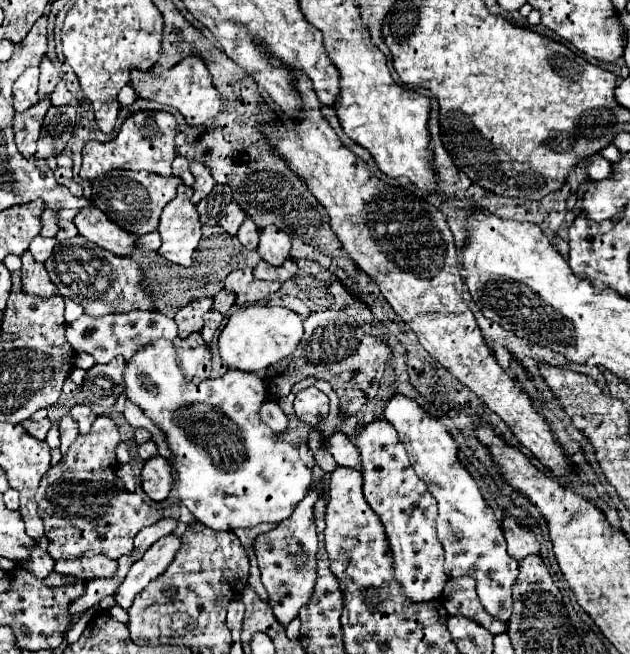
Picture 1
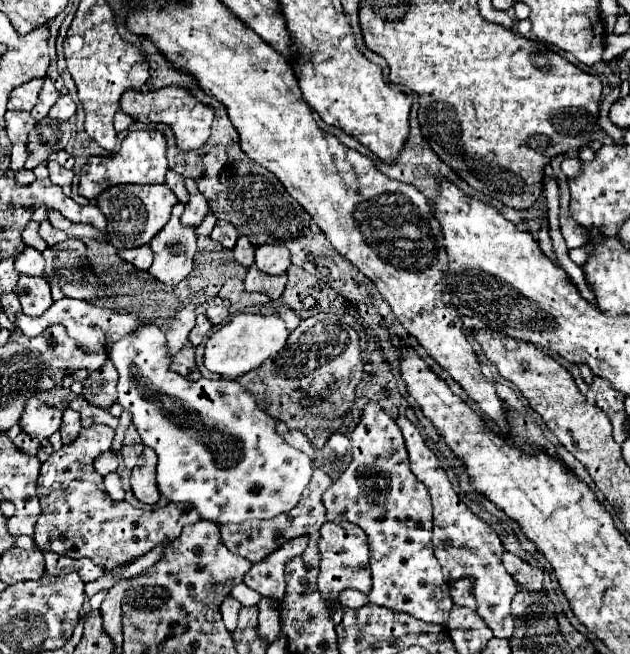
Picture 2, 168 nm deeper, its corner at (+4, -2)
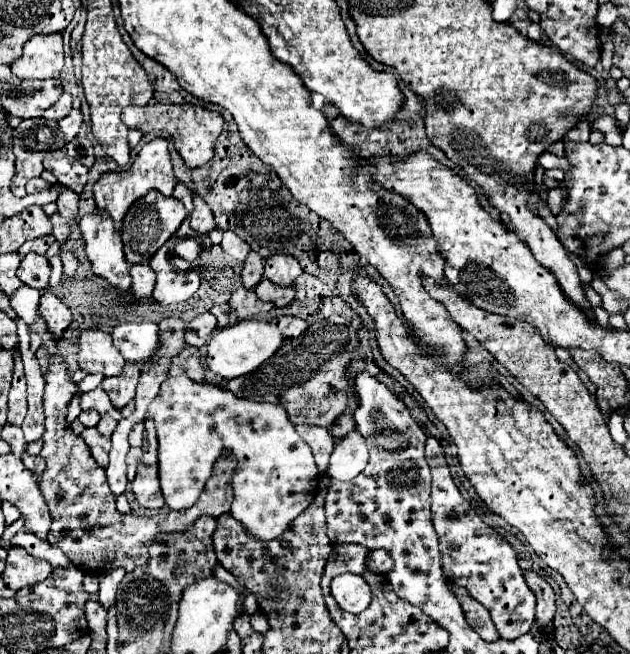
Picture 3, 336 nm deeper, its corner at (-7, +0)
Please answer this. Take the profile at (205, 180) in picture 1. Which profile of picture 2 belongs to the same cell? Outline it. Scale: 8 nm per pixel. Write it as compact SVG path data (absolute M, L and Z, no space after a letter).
M186 179L186 189L190 193L190 201L188 201L180 221L182 221L182 225L198 227L204 221L204 217L208 215L208 203L204 201L204 195L196 189L196 183L192 179Z

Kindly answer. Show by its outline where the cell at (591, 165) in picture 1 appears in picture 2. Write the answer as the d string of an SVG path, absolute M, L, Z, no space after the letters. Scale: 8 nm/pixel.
M568 157L562 161L562 171L566 173L566 177L576 177L576 173L580 173L580 159L578 157Z

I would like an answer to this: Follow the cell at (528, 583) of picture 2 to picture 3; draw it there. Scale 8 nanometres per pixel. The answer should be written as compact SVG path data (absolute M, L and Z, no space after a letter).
M523 571L523 573L529 589L537 597L537 627L545 631L555 615L555 591L547 583L547 579L543 579L539 573L535 571Z

